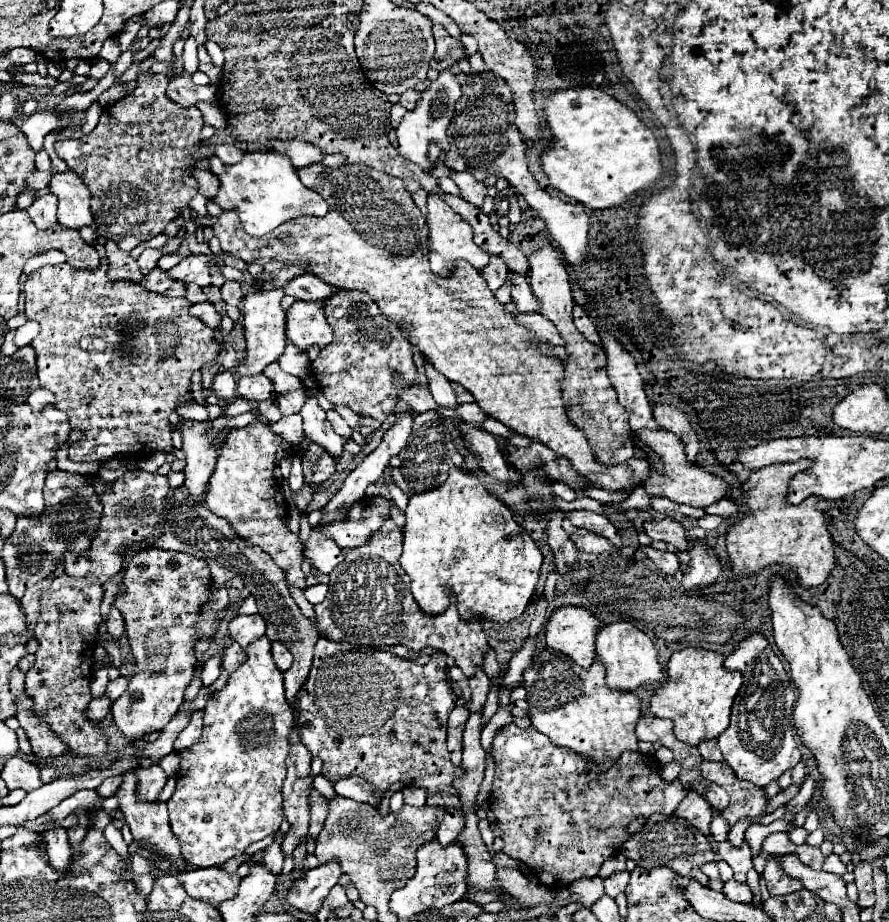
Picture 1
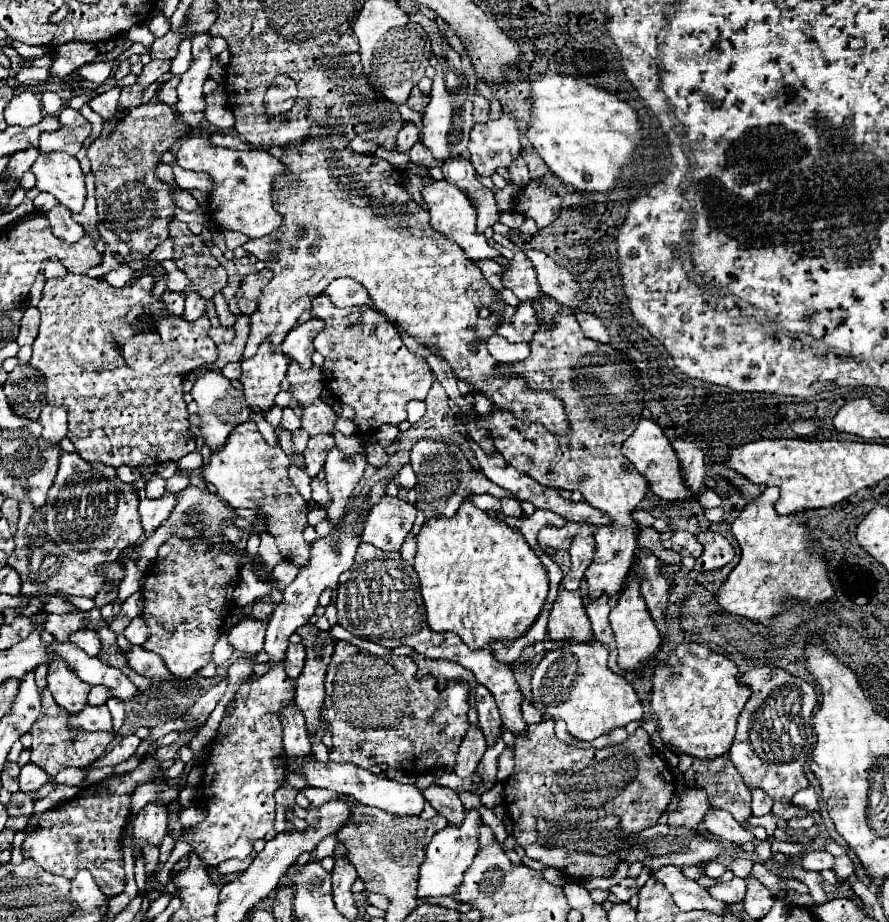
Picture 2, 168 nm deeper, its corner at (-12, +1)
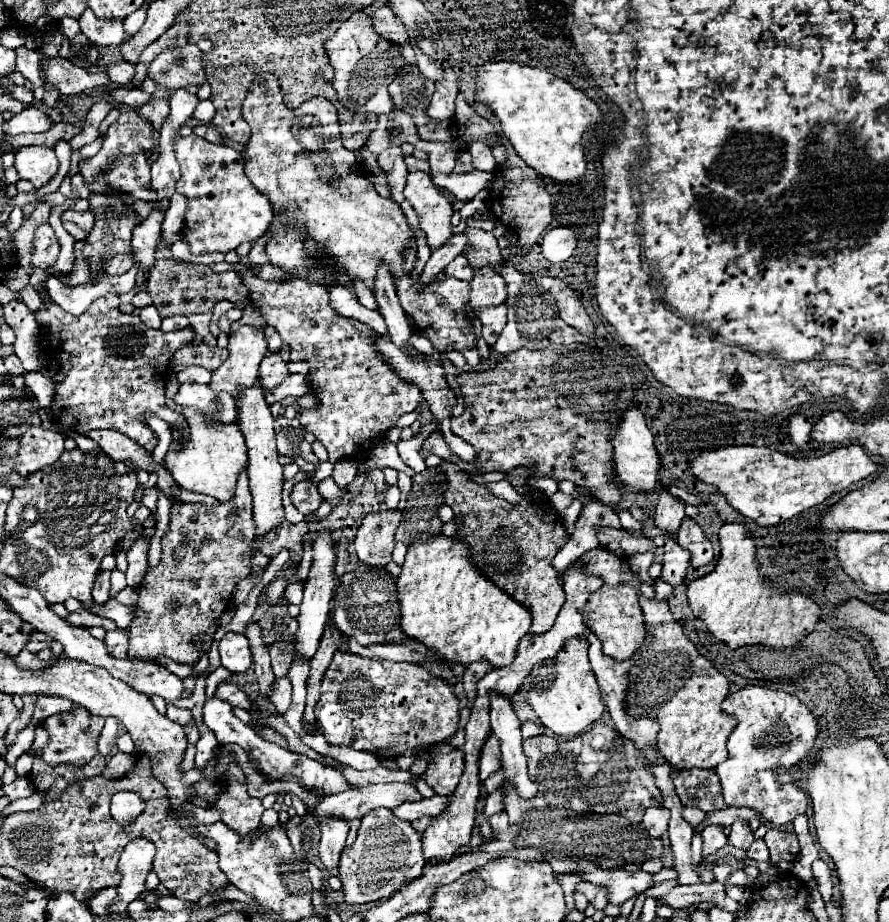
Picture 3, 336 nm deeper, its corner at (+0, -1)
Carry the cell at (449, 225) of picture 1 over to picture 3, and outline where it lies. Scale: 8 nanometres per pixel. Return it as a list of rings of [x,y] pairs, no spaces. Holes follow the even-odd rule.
[[[425,172],[409,174],[403,194],[419,216],[419,226],[427,238],[427,244],[433,250],[447,244],[453,236],[453,226],[449,224],[453,206],[445,196],[441,196],[431,176]]]

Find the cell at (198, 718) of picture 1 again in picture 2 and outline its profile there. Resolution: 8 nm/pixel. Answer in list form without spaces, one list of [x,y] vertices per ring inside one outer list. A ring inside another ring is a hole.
[[[169,732],[167,736],[159,738],[145,754],[141,764],[125,776],[111,776],[99,784],[91,784],[87,788],[81,788],[75,798],[67,800],[61,808],[53,808],[43,812],[39,818],[29,818],[25,832],[27,838],[23,842],[23,858],[33,858],[43,870],[51,874],[59,874],[65,878],[75,878],[77,870],[85,868],[95,878],[97,886],[103,894],[109,898],[121,894],[125,890],[125,862],[123,862],[123,834],[127,828],[127,818],[131,816],[131,794],[139,784],[163,780],[167,782],[167,776],[163,770],[157,770],[155,752],[161,746],[173,744],[179,740],[179,732]]]

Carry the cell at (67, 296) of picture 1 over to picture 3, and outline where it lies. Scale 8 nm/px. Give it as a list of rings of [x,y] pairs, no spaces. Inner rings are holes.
[[[41,290],[39,298],[45,308],[37,310],[35,318],[45,338],[45,354],[57,360],[57,374],[65,376],[61,382],[55,382],[49,408],[53,424],[63,432],[81,436],[99,428],[117,430],[153,452],[157,436],[145,420],[149,414],[155,414],[167,424],[179,426],[175,430],[181,434],[181,444],[185,444],[185,436],[189,436],[185,434],[189,432],[185,428],[185,416],[165,406],[165,374],[173,354],[179,348],[193,346],[193,328],[187,326],[173,332],[151,330],[137,314],[123,314],[119,310],[121,300],[117,294],[97,298],[81,316],[65,312],[49,298],[47,290]]]

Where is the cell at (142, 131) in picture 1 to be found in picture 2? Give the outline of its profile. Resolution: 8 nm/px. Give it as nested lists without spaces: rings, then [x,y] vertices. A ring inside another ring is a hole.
[[[153,98],[149,104],[129,110],[109,138],[97,138],[87,150],[95,176],[99,222],[129,246],[133,260],[143,260],[169,236],[167,224],[175,202],[171,202],[171,188],[155,178],[155,168],[161,162],[161,154],[171,150],[187,130],[171,106]]]

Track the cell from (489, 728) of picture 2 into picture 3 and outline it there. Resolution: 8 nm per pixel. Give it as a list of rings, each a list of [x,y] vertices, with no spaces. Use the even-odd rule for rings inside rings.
[[[491,732],[489,738],[485,740],[483,748],[481,748],[481,760],[479,760],[480,781],[485,781],[489,774],[499,770],[499,766],[501,766],[501,750],[499,750],[499,744],[497,744],[497,736],[493,736],[493,732]]]

